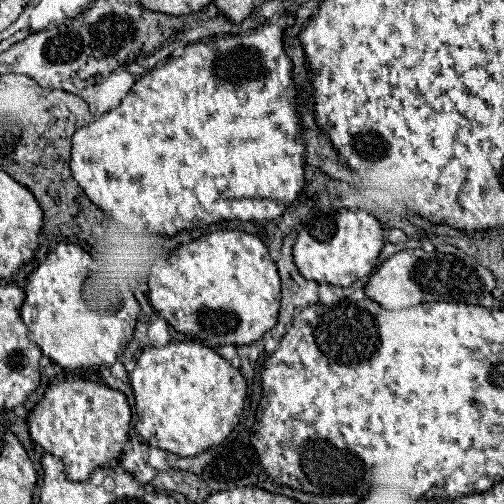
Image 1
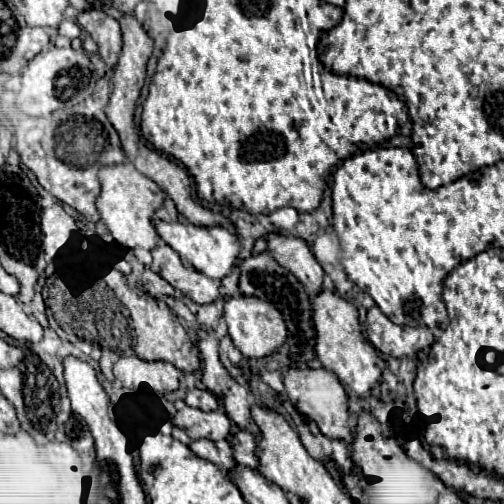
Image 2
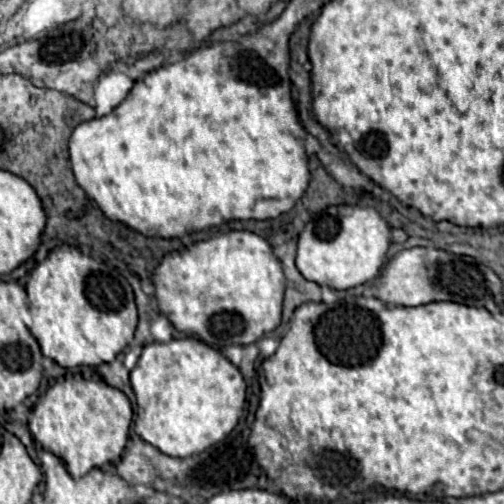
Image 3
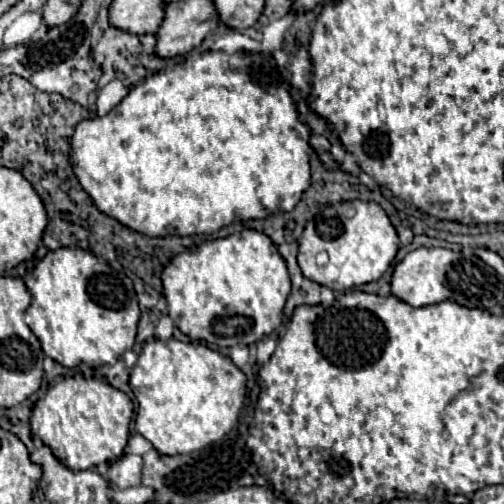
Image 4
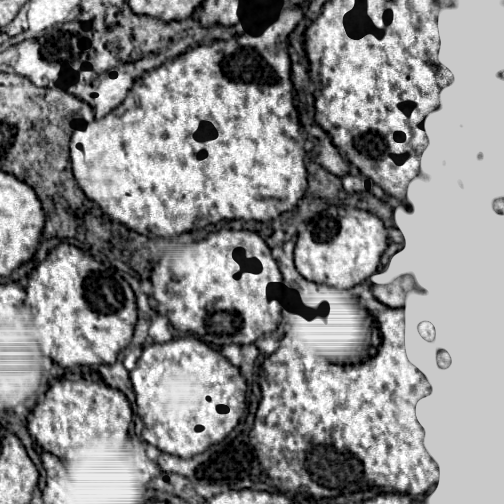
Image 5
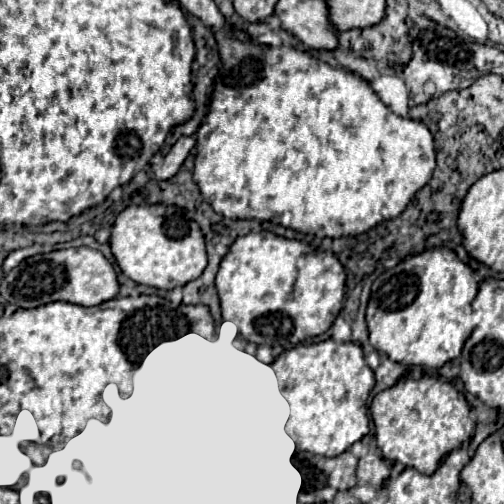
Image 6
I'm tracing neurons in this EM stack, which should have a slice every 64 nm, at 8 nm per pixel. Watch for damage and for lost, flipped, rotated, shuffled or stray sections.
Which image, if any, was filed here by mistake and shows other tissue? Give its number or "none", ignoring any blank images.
2

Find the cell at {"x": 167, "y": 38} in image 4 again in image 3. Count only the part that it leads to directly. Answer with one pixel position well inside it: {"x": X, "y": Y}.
{"x": 208, "y": 10}

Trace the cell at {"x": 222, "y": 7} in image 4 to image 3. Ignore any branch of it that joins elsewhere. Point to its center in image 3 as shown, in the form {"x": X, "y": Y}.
{"x": 258, "y": 0}

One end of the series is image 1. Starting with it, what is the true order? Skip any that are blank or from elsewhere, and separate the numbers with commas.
1, 5, 3, 6, 4

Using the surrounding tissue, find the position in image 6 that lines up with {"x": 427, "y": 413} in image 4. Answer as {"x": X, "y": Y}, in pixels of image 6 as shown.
{"x": 76, "y": 413}

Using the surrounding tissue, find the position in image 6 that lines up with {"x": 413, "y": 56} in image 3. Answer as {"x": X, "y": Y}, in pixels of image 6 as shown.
{"x": 90, "y": 56}

